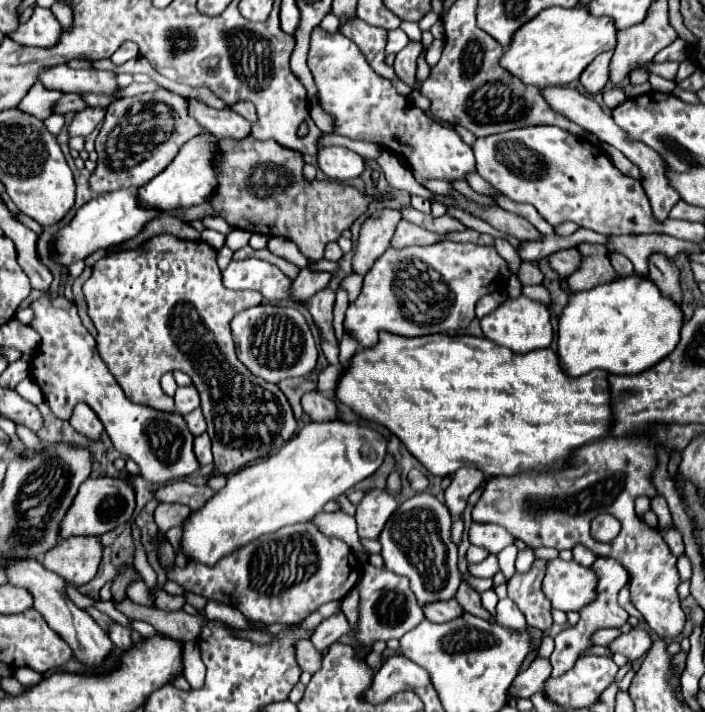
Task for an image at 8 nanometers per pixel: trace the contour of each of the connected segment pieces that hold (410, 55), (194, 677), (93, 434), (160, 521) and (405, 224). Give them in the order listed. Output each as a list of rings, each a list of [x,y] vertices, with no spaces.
[[[410,42],[404,50],[400,50],[396,54],[396,62],[394,62],[394,70],[396,70],[396,76],[414,90],[414,86],[418,84],[416,80],[416,58],[422,50],[422,44],[418,42]]]
[[[196,641],[184,643],[183,649],[184,677],[192,689],[204,686],[206,667],[201,660],[200,649]]]
[[[78,404],[76,406],[76,410],[74,410],[72,418],[70,418],[70,424],[84,438],[88,438],[92,442],[100,442],[102,432],[104,432],[104,426],[98,420],[98,416],[86,404]]]
[[[160,502],[156,512],[154,512],[154,518],[156,518],[156,524],[162,532],[170,530],[172,526],[178,526],[182,522],[182,518],[186,518],[186,514],[190,514],[192,510],[186,506],[186,504],[164,504]]]
[[[400,220],[398,224],[398,230],[392,238],[392,246],[394,248],[408,248],[408,246],[428,246],[428,244],[434,244],[434,242],[440,242],[442,236],[440,234],[434,234],[434,232],[428,232],[408,220]]]

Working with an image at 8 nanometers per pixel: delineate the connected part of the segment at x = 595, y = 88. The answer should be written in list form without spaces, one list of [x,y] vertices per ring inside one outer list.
[[[612,52],[600,54],[594,62],[590,62],[590,66],[586,66],[586,70],[580,74],[580,84],[586,88],[588,94],[600,94],[604,92],[606,84],[608,84],[608,64],[610,64]]]

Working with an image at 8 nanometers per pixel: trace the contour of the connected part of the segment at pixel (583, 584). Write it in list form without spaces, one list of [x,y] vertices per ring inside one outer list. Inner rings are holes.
[[[562,558],[546,562],[542,590],[554,608],[578,612],[582,606],[594,600],[594,586],[596,578],[590,568],[584,568],[574,560],[566,562]]]

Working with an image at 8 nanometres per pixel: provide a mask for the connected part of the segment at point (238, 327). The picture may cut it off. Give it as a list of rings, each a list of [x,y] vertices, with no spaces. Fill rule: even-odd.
[[[258,304],[242,310],[232,320],[232,336],[236,342],[236,354],[240,362],[266,382],[280,382],[292,376],[304,376],[316,366],[318,348],[304,316],[290,306]]]

